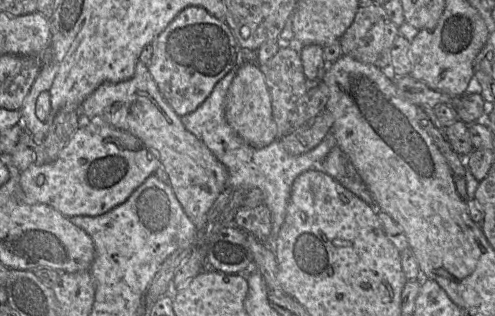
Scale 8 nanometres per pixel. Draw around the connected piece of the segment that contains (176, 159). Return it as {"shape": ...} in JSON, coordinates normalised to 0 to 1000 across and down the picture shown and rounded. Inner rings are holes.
{"shape":[[[279,193],[273,215],[271,241],[255,256],[246,256],[240,263],[224,263],[224,259],[212,259],[204,266],[184,301],[180,301],[164,329],[162,335],[162,364],[178,373],[180,380],[188,370],[200,370],[210,389],[216,389],[232,405],[238,405],[242,411],[261,418],[263,424],[271,427],[279,440],[283,440],[289,456],[313,487],[313,494],[321,503],[325,516],[325,532],[331,535],[331,541],[337,547],[341,560],[341,582],[360,630],[362,642],[366,646],[372,671],[382,687],[382,693],[390,703],[394,712],[398,731],[400,731],[400,772],[402,772],[402,753],[406,753],[410,763],[414,756],[414,718],[416,718],[416,693],[418,693],[418,674],[424,665],[426,652],[434,639],[434,633],[440,627],[444,611],[453,601],[457,592],[457,570],[461,563],[461,544],[455,525],[434,497],[434,491],[424,478],[424,472],[408,449],[404,446],[394,427],[390,427],[386,418],[382,418],[374,399],[370,396],[366,383],[366,370],[349,348],[349,342],[337,326],[337,320],[327,304],[325,291],[319,282],[319,272],[315,259],[311,256],[307,237],[301,228],[299,209],[287,199],[285,193]]]}

